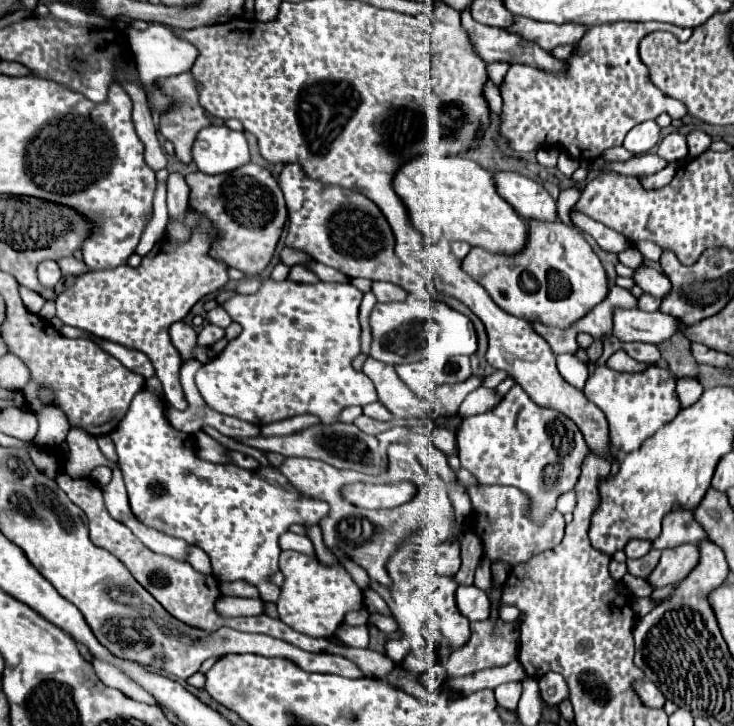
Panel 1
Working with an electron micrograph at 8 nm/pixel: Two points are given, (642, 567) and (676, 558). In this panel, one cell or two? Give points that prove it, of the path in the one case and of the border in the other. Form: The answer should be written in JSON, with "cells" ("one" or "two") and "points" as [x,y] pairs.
{"cells":"two","points":[[647,579],[653,572],[653,569],[659,564],[662,551]]}

